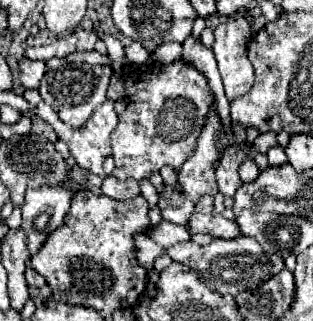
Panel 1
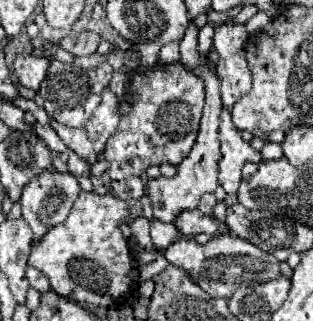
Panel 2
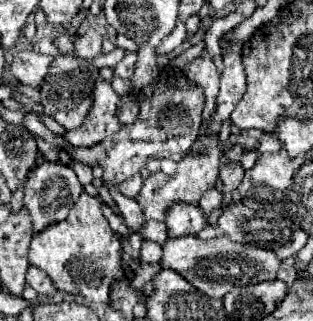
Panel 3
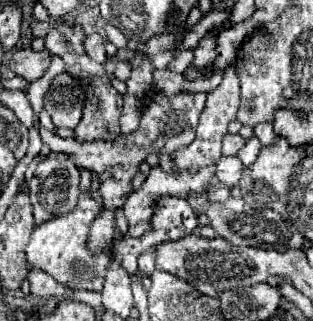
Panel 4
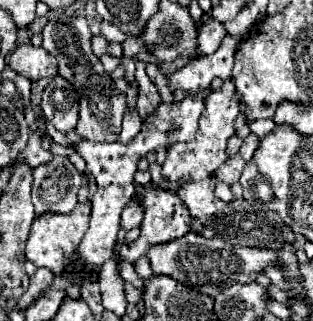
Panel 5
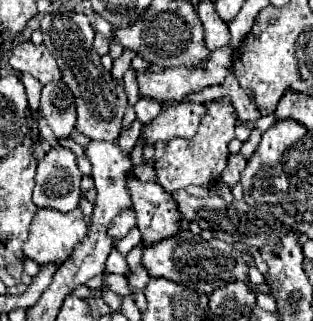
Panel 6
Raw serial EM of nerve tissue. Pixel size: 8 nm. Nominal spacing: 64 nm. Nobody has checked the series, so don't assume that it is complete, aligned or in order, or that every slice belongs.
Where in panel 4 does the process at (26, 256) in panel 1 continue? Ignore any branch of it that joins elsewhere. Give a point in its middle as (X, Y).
(7, 245)

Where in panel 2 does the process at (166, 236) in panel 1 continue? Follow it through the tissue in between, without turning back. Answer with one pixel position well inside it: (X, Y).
(162, 234)

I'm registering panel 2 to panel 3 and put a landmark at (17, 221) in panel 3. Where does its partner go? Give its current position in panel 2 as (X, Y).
(17, 221)

